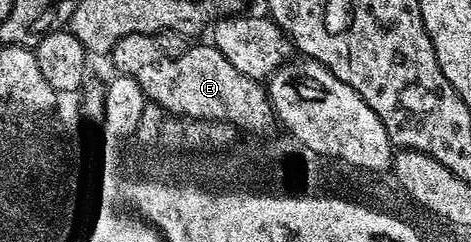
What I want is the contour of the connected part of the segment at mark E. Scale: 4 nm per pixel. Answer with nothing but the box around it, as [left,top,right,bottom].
[111,34,275,132]

